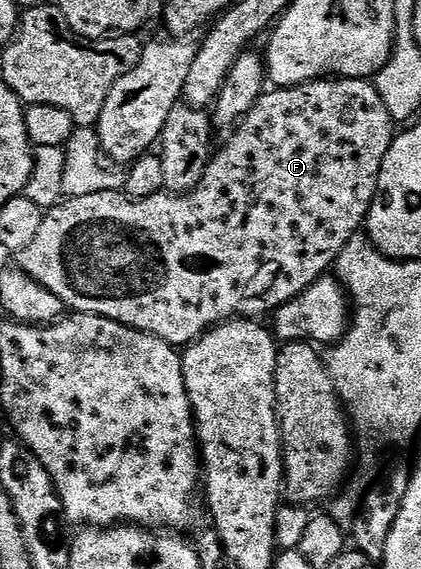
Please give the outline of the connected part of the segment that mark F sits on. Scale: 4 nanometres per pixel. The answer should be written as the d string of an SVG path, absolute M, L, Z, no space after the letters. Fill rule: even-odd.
M327 77L325 79L313 79L311 83L302 83L298 87L279 87L277 89L267 90L256 101L256 105L252 105L252 109L248 109L248 113L243 119L239 119L236 126L229 132L230 135L226 139L226 144L222 148L220 146L213 152L212 158L207 165L206 172L199 184L186 194L169 194L159 193L152 195L147 199L133 200L125 193L116 191L105 191L104 193L92 193L88 197L76 197L75 199L67 198L65 201L58 203L57 206L51 207L43 214L42 224L39 231L36 233L36 238L33 239L32 245L28 245L28 249L17 252L17 266L22 269L23 273L28 277L35 279L40 285L44 285L44 289L48 289L52 293L56 293L56 297L60 297L60 301L71 312L81 313L83 315L99 315L105 319L111 319L117 323L122 323L125 327L131 327L137 331L143 331L149 335L160 337L164 342L170 344L175 349L185 348L187 345L194 342L195 339L206 334L211 327L216 327L220 323L225 323L231 319L239 317L262 317L258 315L269 316L271 313L283 307L289 299L296 298L303 291L308 290L317 279L323 278L327 274L326 271L335 266L338 261L338 254L348 245L350 239L355 238L363 230L364 224L370 215L370 207L374 203L374 198L378 192L378 178L380 177L380 169L384 165L384 157L388 157L388 149L394 144L396 134L396 121L392 117L392 113L388 111L388 105L384 105L384 97L380 97L377 86L370 79L343 79L341 77Z

